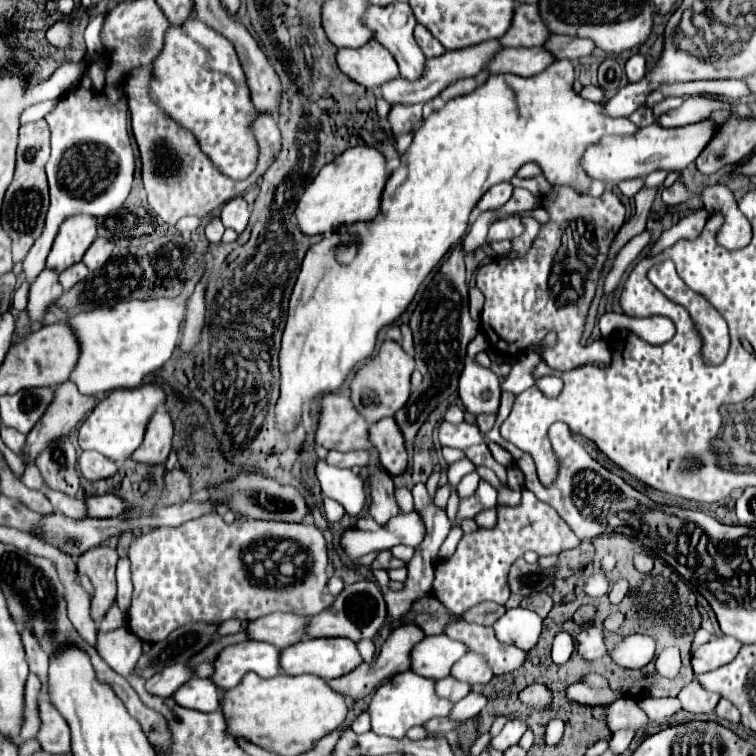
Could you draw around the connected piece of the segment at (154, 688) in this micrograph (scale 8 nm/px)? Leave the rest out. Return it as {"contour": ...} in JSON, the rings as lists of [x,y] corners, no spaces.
{"contour":[[[175,663],[173,667],[165,667],[165,671],[153,675],[145,681],[145,689],[157,697],[171,697],[177,687],[181,687],[191,677],[191,671],[185,663]]]}

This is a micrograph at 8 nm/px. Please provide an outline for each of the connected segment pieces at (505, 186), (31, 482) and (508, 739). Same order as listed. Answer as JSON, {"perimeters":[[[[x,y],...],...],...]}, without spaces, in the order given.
{"perimeters":[[[[497,183],[497,185],[493,185],[493,187],[479,199],[477,209],[479,209],[479,211],[499,209],[499,207],[503,207],[503,205],[509,201],[511,193],[513,193],[511,183]]],[[[29,465],[27,469],[25,469],[25,473],[23,473],[23,477],[21,477],[21,481],[29,487],[29,489],[41,489],[41,485],[43,485],[43,477],[41,477],[41,473],[39,473],[39,469],[37,469],[37,465]]],[[[519,719],[507,721],[505,727],[501,729],[501,733],[499,733],[497,737],[493,737],[489,745],[491,745],[493,749],[497,749],[497,751],[505,751],[505,749],[509,749],[511,745],[517,745],[517,743],[519,743],[519,739],[521,739],[521,735],[525,733],[525,729],[527,729],[527,725],[525,725],[523,721],[519,721]]]]}

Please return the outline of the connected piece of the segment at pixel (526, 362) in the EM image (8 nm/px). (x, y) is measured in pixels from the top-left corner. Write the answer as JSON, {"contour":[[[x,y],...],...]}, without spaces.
{"contour":[[[531,349],[523,351],[523,355],[519,355],[517,363],[513,363],[513,369],[511,369],[509,377],[501,383],[501,389],[509,389],[515,395],[521,393],[521,391],[525,391],[525,389],[529,389],[535,383],[533,369],[539,363],[543,363],[543,359],[539,355],[541,353],[537,353],[537,349],[535,351],[531,351]]]}

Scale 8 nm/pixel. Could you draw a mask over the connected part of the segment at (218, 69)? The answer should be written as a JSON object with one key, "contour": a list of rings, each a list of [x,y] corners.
{"contour":[[[185,21],[165,31],[163,49],[151,63],[151,101],[177,125],[191,131],[201,151],[231,179],[247,179],[257,167],[259,147],[251,125],[257,109],[251,103],[245,71],[233,43],[201,21]]]}

